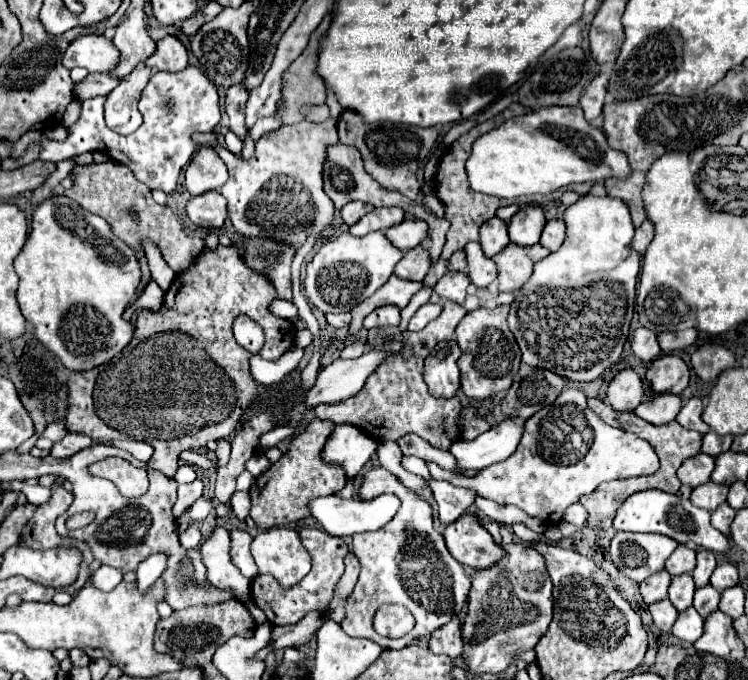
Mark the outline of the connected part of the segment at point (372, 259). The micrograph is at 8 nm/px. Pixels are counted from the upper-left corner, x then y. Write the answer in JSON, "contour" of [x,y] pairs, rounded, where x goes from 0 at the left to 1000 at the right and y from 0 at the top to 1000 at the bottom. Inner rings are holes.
{"contour":[[[457,341],[449,353],[441,353],[425,365],[420,379],[409,391],[406,429],[417,450],[439,459],[468,459],[471,450],[497,435],[524,406],[527,391],[540,374],[521,359],[513,341],[495,341],[484,350]]]}

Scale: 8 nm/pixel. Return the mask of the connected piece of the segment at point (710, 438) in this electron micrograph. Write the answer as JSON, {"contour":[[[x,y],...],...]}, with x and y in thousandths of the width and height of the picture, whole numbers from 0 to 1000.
{"contour":[[[947,635],[941,641],[941,650],[939,650],[939,662],[936,665],[947,668],[947,671],[960,671],[965,665],[973,665],[976,662],[976,653],[979,653],[979,641],[963,641],[963,638]]]}

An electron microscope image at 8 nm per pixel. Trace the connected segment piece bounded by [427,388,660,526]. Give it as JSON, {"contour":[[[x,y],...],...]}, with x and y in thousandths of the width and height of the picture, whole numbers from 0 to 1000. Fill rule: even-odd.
{"contour":[[[754,571],[738,597],[725,600],[703,618],[698,650],[684,671],[642,691],[636,700],[623,703],[612,694],[594,694],[580,679],[571,681],[580,703],[631,718],[644,732],[655,732],[666,741],[690,744],[706,759],[722,762],[730,774],[749,771],[754,750],[773,738],[775,729],[789,726],[802,709],[874,697],[880,685],[880,671],[864,647],[813,626],[802,612],[786,603],[783,582],[765,571]]]}

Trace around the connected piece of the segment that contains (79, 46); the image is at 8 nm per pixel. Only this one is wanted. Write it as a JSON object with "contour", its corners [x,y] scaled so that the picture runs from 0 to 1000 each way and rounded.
{"contour":[[[112,50],[104,53],[99,62],[94,62],[83,85],[83,94],[91,103],[107,97],[115,100],[118,106],[144,109],[147,103],[152,103],[152,97],[158,97],[158,85],[160,76],[150,65],[150,59],[144,59],[136,50]]]}

